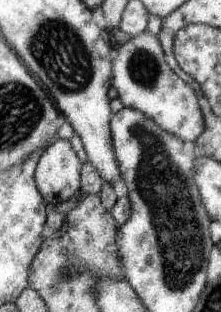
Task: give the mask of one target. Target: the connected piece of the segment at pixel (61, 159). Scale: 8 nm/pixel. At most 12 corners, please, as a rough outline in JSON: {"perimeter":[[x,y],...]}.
{"perimeter":[[69,140],[52,143],[34,179],[49,207],[77,197],[82,167]]}

